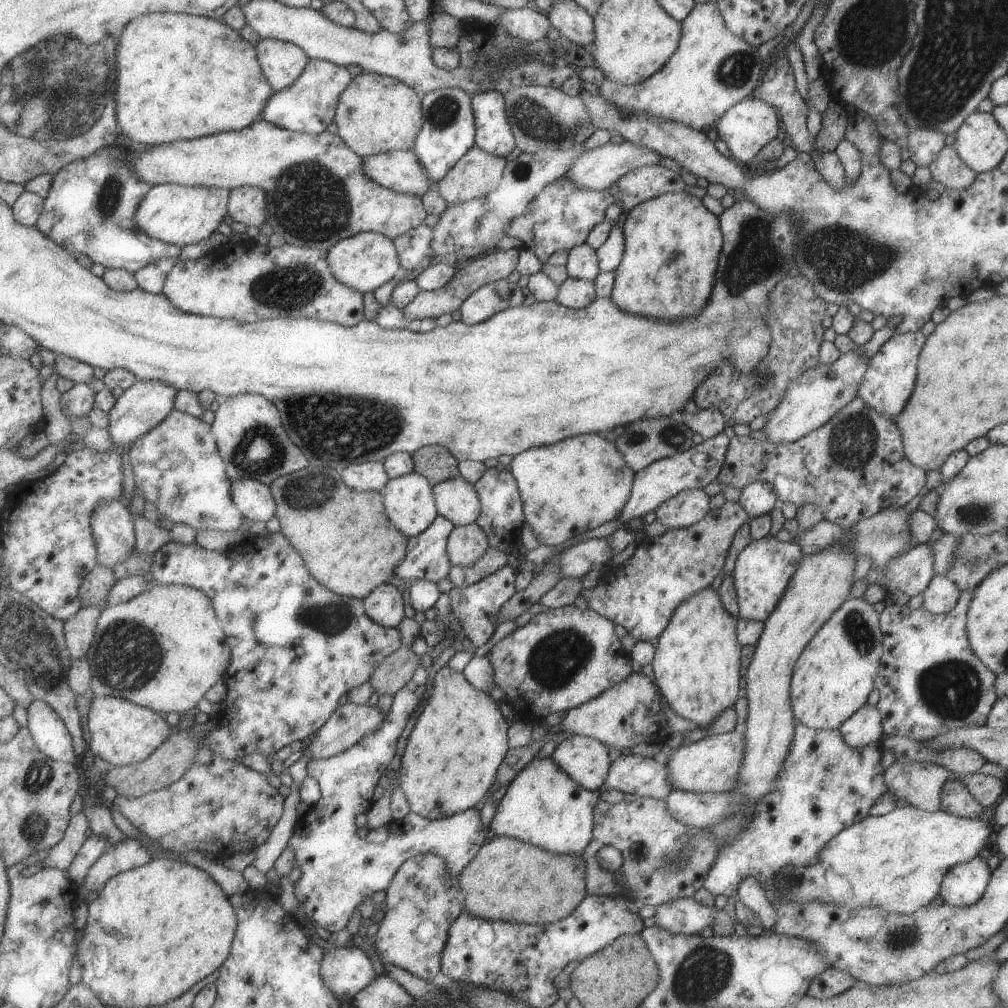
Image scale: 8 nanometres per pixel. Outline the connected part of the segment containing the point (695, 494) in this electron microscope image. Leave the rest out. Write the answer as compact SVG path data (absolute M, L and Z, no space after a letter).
M690 489L677 492L675 496L665 500L654 511L656 520L663 526L681 528L698 522L707 514L709 496L702 489Z

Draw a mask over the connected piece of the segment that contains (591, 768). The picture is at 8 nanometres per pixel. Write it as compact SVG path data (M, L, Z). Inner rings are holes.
M582 735L565 738L551 757L584 790L597 792L602 789L611 764L603 743Z

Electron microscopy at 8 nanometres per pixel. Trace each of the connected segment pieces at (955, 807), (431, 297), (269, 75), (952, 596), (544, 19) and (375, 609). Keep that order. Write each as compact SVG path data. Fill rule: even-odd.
M959 777L947 780L943 784L939 808L943 812L951 812L959 818L978 818L982 812L979 802L967 793L965 786L959 782Z
M520 249L498 250L494 254L489 253L472 259L467 266L457 270L457 274L453 276L452 281L443 288L435 291L419 292L418 298L415 298L415 301L411 302L411 305L403 310L403 314L411 322L416 319L439 318L443 314L451 315L453 312L461 311L463 304L467 301L467 298L471 297L471 294L474 294L483 286L487 286L487 284L508 278L509 274L513 274L515 270L517 271L519 253Z
M277 38L262 39L256 50L263 73L276 92L292 86L311 60L302 47Z
M935 573L921 596L923 597L921 607L924 610L930 614L946 614L957 603L960 591L949 578Z
M534 6L507 9L499 26L502 26L507 34L527 43L544 40L554 28L548 14Z
M385 583L363 602L366 614L380 626L397 628L405 618L405 600L397 586Z

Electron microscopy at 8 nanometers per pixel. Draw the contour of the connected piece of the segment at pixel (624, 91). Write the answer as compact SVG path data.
M713 1L695 3L687 17L680 23L680 36L676 50L667 63L646 81L637 85L619 85L606 79L601 83L599 95L615 109L627 113L637 111L655 119L664 119L682 123L697 131L709 131L736 103L750 97L751 92L761 83L762 61L756 53L757 47L751 47L741 38L730 34L719 15Z

